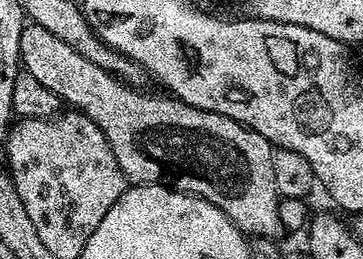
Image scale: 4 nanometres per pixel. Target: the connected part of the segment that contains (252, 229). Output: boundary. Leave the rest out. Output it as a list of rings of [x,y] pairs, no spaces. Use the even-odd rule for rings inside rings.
[[[31,22],[25,23],[22,30],[20,62],[23,71],[38,78],[38,82],[42,82],[46,90],[54,93],[65,105],[90,118],[94,126],[104,132],[125,181],[133,185],[162,184],[176,192],[200,196],[206,202],[221,208],[245,237],[279,237],[284,224],[280,221],[282,198],[276,193],[274,186],[274,146],[269,140],[262,138],[262,134],[234,122],[234,118],[226,118],[210,110],[198,110],[168,94],[147,96],[147,91],[125,84],[116,76],[102,70],[102,66],[94,66],[94,62],[90,62],[90,58],[82,58],[82,54],[74,50],[74,46],[66,46],[62,38],[54,38],[50,30],[42,30],[42,26]]]

